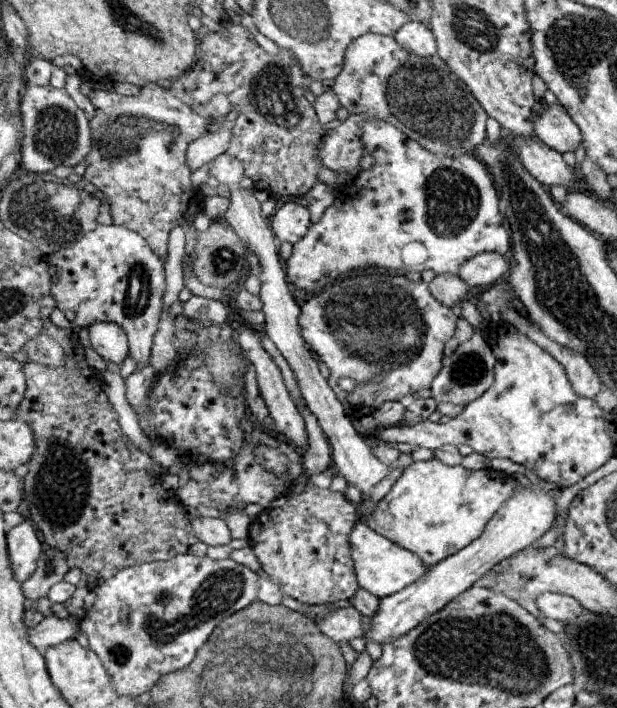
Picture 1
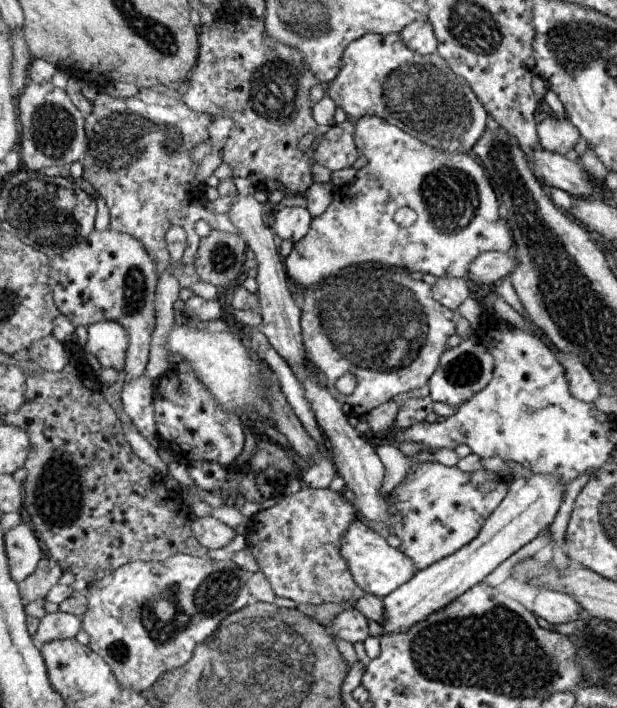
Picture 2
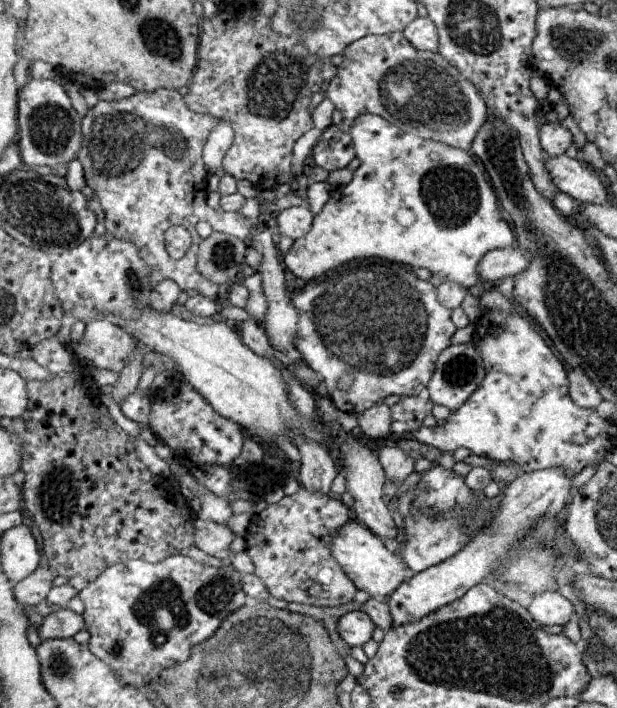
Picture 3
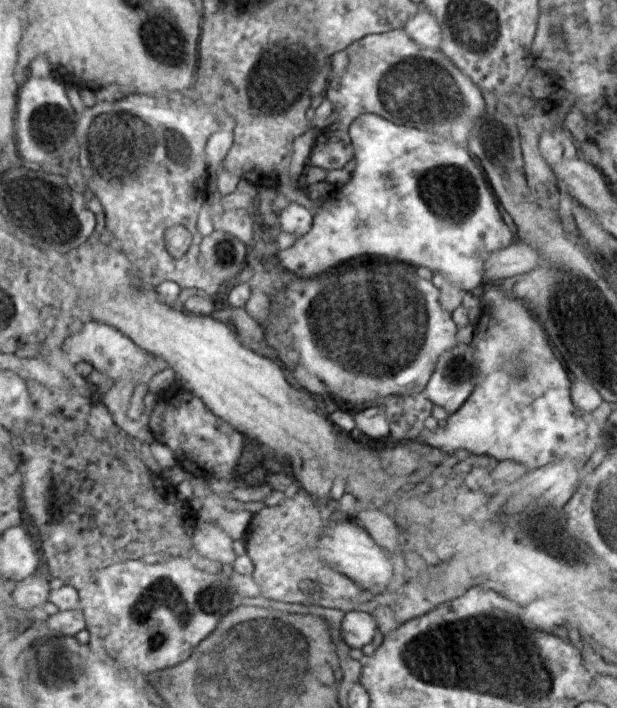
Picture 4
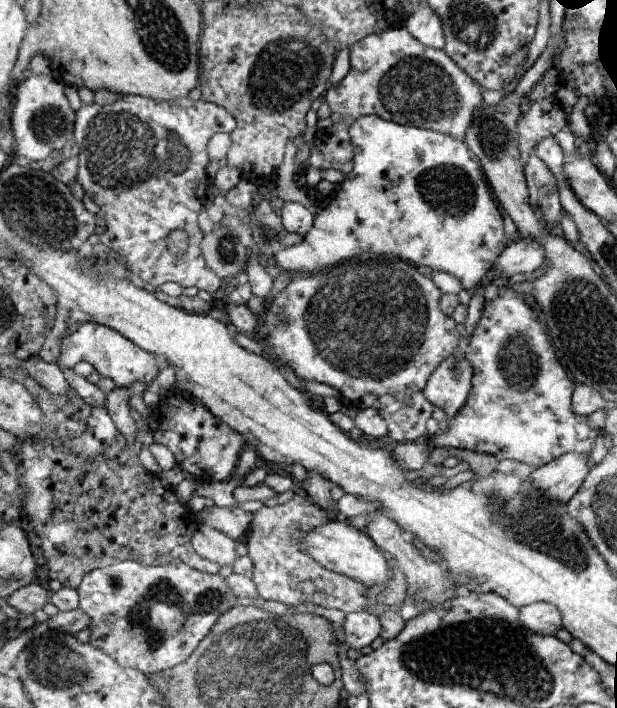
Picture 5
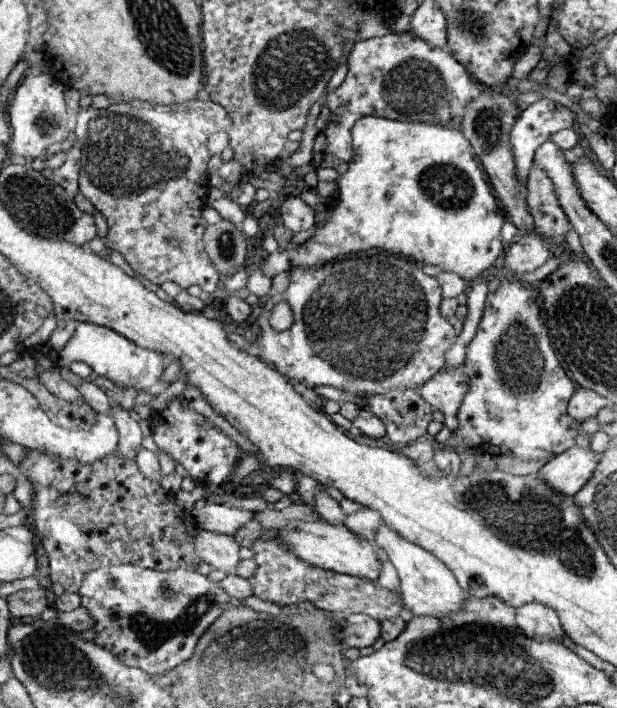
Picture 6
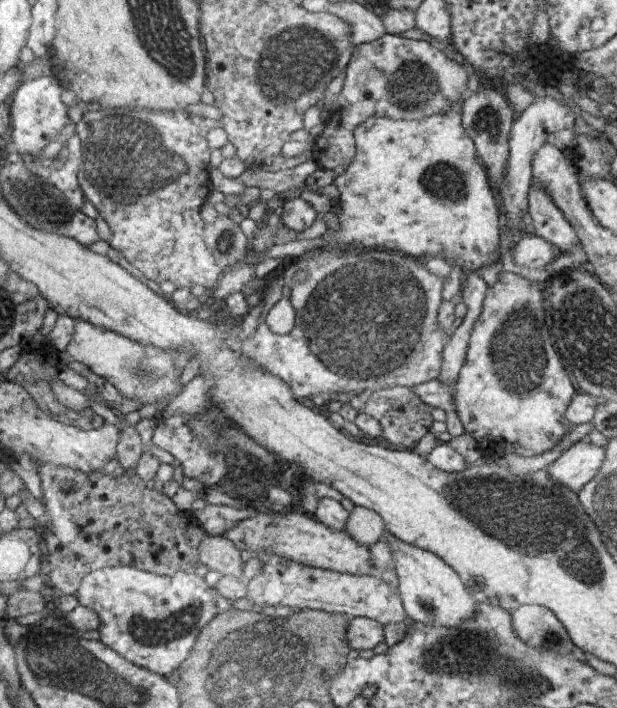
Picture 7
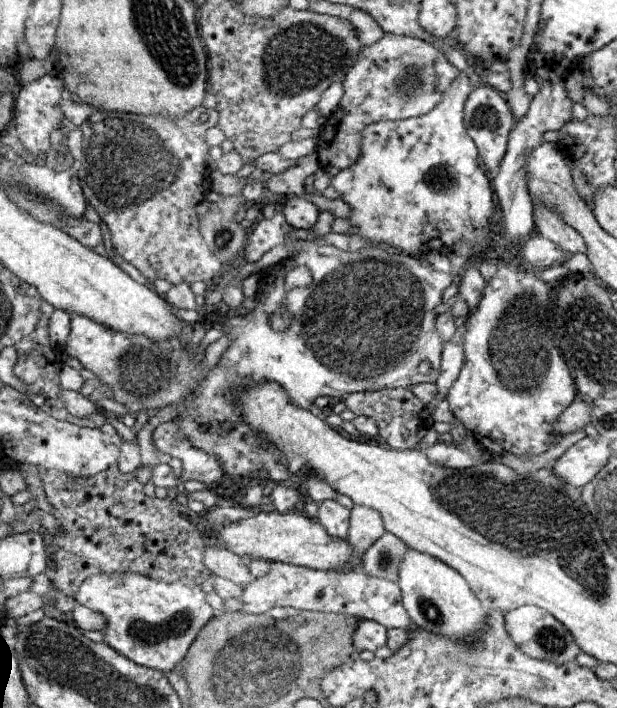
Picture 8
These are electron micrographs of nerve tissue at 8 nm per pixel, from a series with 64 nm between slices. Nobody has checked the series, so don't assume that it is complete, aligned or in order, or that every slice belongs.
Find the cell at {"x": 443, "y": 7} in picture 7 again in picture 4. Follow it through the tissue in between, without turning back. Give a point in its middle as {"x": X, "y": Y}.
{"x": 425, "y": 29}

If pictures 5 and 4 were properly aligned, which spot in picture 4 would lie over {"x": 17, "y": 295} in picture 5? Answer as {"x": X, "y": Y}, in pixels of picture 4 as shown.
{"x": 17, "y": 295}

